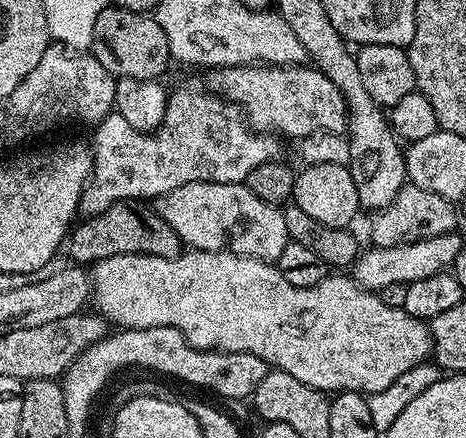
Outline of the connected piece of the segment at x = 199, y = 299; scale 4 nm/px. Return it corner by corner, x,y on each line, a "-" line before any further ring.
227,250
219,252
181,251
178,258
158,258
146,254
118,254
114,258
102,258
91,265
92,290
91,303
96,303
95,311
117,329
149,328
150,326
170,326
178,330
195,348
205,348
207,352
245,352
262,358
275,371
285,372
298,378
298,382
306,382
306,386
314,386
319,392
335,394
337,392
359,392
371,394
378,390
386,390
386,386
397,378
402,378
406,370
414,370
414,366
425,363
432,356
432,333
425,321
406,314
404,307
386,306
375,291
363,288
348,274
329,274
322,282
314,286
290,286
286,278
276,269
275,263
266,260
255,260
249,256
239,256

